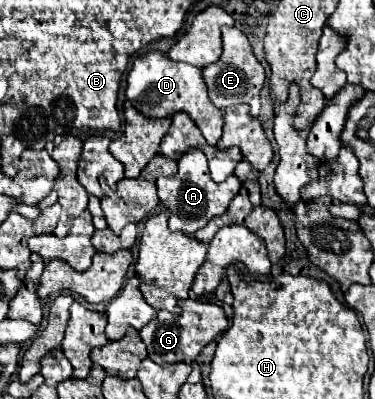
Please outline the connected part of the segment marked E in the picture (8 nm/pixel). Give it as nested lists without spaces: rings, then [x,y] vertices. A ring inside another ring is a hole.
[[[222,28],[222,46],[224,46],[224,52],[222,52],[220,60],[216,64],[202,68],[202,76],[204,76],[206,88],[208,88],[208,96],[220,112],[224,112],[224,108],[228,108],[228,106],[248,104],[250,116],[256,118],[260,112],[260,90],[264,86],[264,80],[266,80],[264,68],[254,58],[250,42],[246,40],[246,36],[238,28]]]

